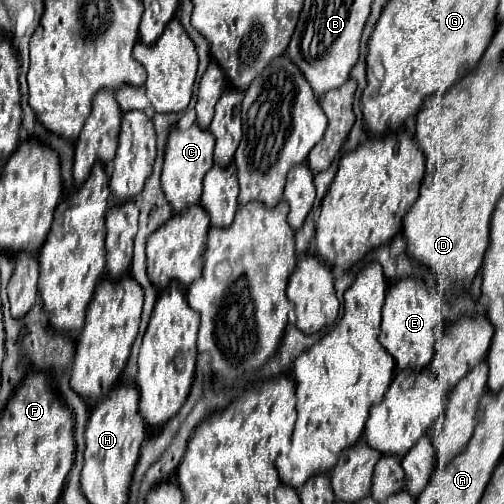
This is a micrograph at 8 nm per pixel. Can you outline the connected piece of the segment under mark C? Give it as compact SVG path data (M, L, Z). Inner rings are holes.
M193 123L185 131L179 131L177 127L169 129L167 143L165 143L165 155L163 155L161 183L163 183L165 195L175 211L183 211L189 205L199 203L201 181L203 181L205 173L209 171L209 167L213 167L213 147L215 147L213 135L207 129L203 131L197 123Z

